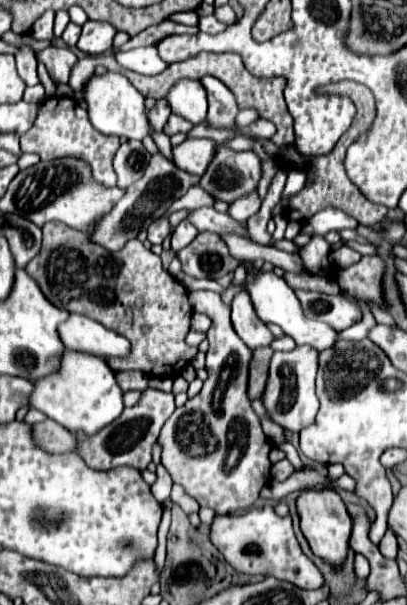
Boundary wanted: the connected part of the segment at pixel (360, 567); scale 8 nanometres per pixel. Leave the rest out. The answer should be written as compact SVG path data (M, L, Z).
M356 553L356 555L354 555L354 575L356 575L358 579L366 579L368 573L370 573L370 565L368 565L366 557Z

